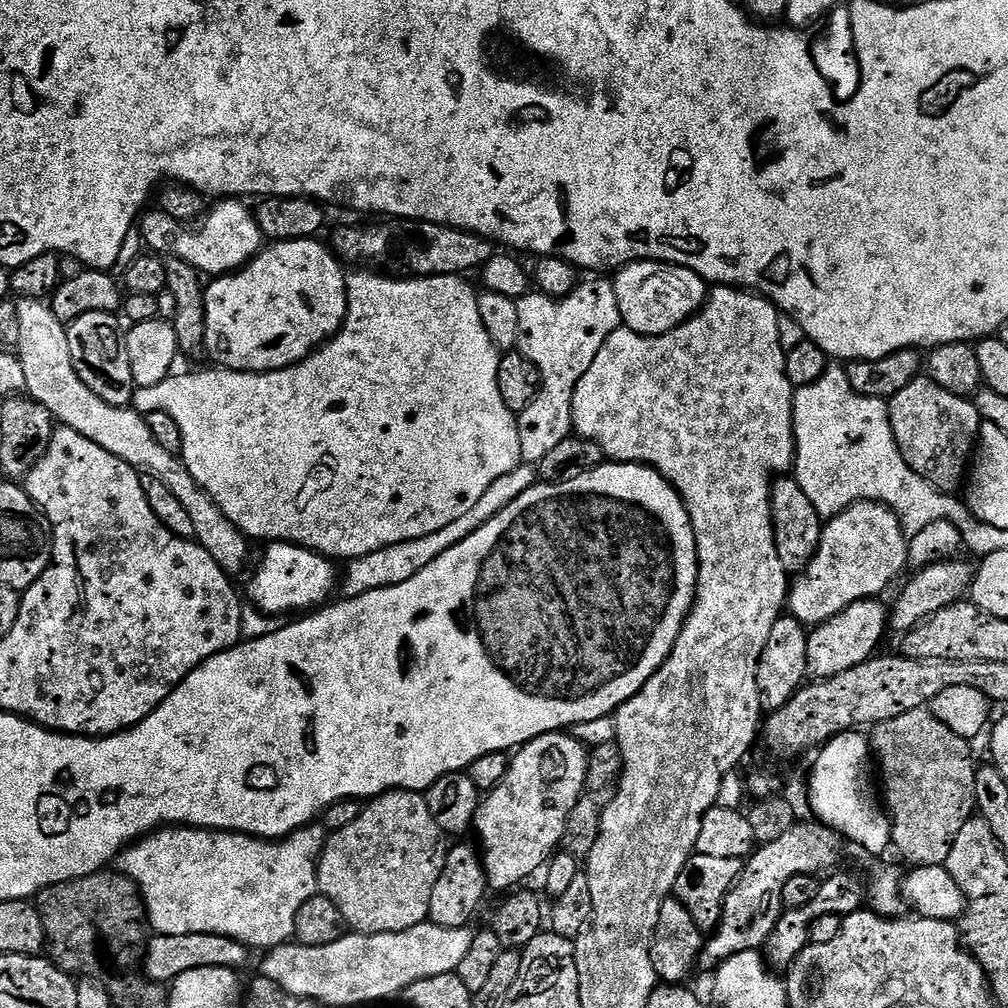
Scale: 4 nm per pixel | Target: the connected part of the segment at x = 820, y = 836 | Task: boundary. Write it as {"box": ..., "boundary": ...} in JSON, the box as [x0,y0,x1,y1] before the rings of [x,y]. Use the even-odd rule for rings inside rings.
{"box":[698,822,842,970],"boundary":[[[797,822],[793,828],[786,830],[786,834],[782,834],[782,838],[778,838],[778,842],[757,847],[747,857],[740,879],[722,906],[722,918],[715,932],[705,939],[704,947],[700,949],[698,964],[701,969],[715,970],[734,954],[763,949],[764,943],[778,925],[780,916],[785,912],[782,889],[786,887],[786,882],[798,874],[819,877],[820,872],[828,874],[837,867],[835,864],[840,860],[842,845],[840,833],[825,824],[811,823]]]}

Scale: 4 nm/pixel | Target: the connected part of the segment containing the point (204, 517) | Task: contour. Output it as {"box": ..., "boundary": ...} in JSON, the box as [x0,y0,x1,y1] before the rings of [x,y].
{"box":[18,300,250,574],"boundary":[[[20,300],[18,303],[18,327],[20,342],[18,355],[22,362],[22,370],[26,373],[26,392],[36,400],[52,416],[57,425],[78,430],[82,438],[90,438],[90,442],[98,442],[102,450],[114,454],[114,458],[122,458],[131,468],[141,474],[162,478],[166,486],[174,493],[174,498],[182,502],[188,516],[194,521],[195,541],[208,551],[210,558],[222,566],[229,574],[240,572],[244,568],[244,559],[248,556],[250,541],[228,521],[226,514],[218,510],[218,506],[194,482],[190,470],[186,470],[180,456],[170,454],[154,438],[147,419],[135,408],[129,406],[119,408],[110,406],[110,402],[102,402],[82,378],[78,378],[78,370],[74,370],[74,362],[70,358],[70,342],[66,324],[59,320],[51,307],[42,300]]]}

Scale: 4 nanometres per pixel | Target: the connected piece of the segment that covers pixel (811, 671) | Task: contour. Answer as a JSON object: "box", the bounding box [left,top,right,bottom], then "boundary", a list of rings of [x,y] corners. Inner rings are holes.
{"box":[806,598,890,681],"boundary":[[[880,598],[854,602],[854,606],[848,606],[846,610],[842,610],[842,614],[830,618],[825,624],[815,625],[809,631],[808,645],[806,646],[806,666],[808,667],[808,675],[813,681],[829,680],[846,670],[854,670],[854,666],[871,660],[877,655],[878,649],[876,647],[879,646],[884,631],[887,633],[890,628],[890,612],[887,607],[884,609],[884,602]]]}

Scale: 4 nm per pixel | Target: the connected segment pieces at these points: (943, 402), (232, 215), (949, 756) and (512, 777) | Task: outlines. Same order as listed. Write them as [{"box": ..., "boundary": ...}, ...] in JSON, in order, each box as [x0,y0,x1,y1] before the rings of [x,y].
[{"box":[887,374,982,493],"boundary":[[[921,374],[914,382],[910,382],[910,386],[898,390],[898,394],[894,394],[891,400],[887,401],[887,405],[896,445],[902,458],[906,458],[910,470],[926,478],[926,482],[930,482],[939,492],[959,493],[970,472],[970,461],[976,450],[982,423],[975,403],[969,397],[950,394],[950,390],[942,390],[938,382],[929,380],[927,375]]]},{"box":[138,198,265,278],"boundary":[[[224,198],[217,204],[220,205],[214,210],[212,208],[211,211],[203,217],[202,223],[196,226],[201,226],[201,228],[185,226],[183,223],[175,221],[174,218],[159,210],[145,211],[138,221],[143,247],[147,249],[149,253],[155,254],[161,258],[185,260],[186,263],[196,269],[197,272],[201,274],[207,274],[207,272],[209,272],[209,277],[212,278],[226,276],[229,272],[236,271],[238,265],[243,266],[247,264],[249,260],[254,259],[255,256],[262,251],[262,245],[265,243],[264,235],[260,232],[260,227],[256,221],[253,209],[251,207],[247,208],[247,206],[244,205],[247,203],[241,202],[236,198]]]},{"box":[870,708,977,868],"boundary":[[[928,708],[910,710],[910,714],[898,714],[886,722],[875,725],[870,732],[870,748],[880,759],[880,772],[884,775],[882,800],[886,805],[888,819],[892,822],[891,847],[912,868],[943,866],[950,858],[950,846],[958,835],[958,830],[973,819],[977,811],[974,794],[974,778],[977,761],[972,761],[973,745],[963,740],[950,726],[942,726],[938,718]]]},{"box":[474,730,589,890],"boundary":[[[561,730],[534,738],[511,757],[506,778],[502,778],[500,785],[481,799],[480,809],[476,811],[474,832],[480,835],[484,878],[489,889],[512,890],[523,885],[520,883],[536,871],[539,873],[561,847],[568,831],[570,814],[584,792],[589,755],[589,749],[578,743],[567,731]]]}]

